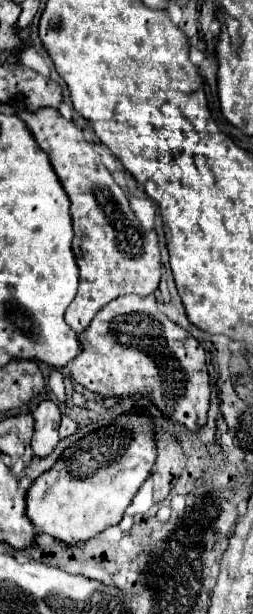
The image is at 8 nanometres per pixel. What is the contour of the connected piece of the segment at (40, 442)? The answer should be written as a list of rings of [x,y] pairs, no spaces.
[[[42,400],[34,412],[34,436],[32,436],[32,452],[34,456],[48,456],[56,444],[58,438],[58,424],[62,410],[52,400]]]

